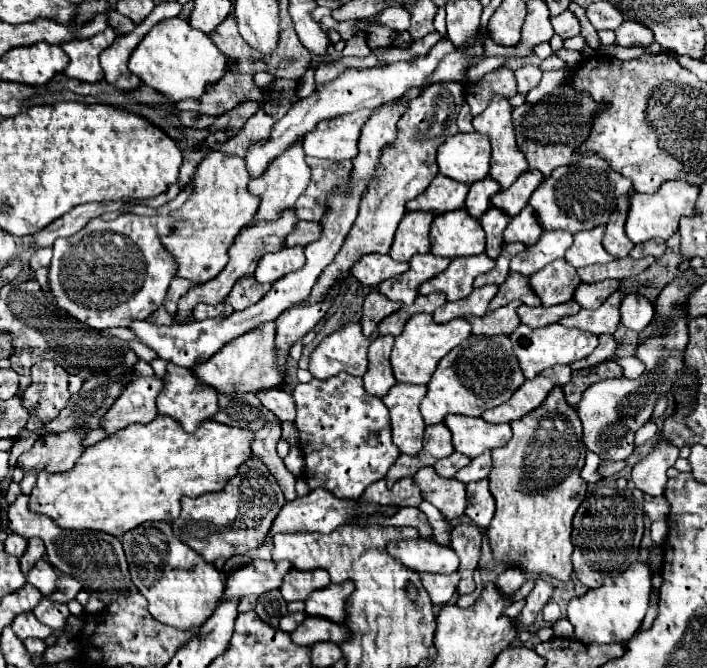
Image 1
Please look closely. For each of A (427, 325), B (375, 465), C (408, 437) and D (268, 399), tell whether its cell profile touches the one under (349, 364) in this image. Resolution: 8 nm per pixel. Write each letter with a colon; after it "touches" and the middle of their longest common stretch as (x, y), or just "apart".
A: apart
B: touches (336, 374)
C: apart
D: apart

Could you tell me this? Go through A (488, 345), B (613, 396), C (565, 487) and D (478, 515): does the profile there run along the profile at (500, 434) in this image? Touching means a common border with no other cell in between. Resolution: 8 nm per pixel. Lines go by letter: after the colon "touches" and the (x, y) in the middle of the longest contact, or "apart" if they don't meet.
A: touches (461, 414)
B: apart
C: touches (507, 441)
D: apart

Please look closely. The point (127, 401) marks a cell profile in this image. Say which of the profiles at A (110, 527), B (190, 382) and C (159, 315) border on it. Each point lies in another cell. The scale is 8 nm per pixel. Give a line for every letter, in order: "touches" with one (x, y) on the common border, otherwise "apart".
A: touches (132, 424)
B: touches (157, 395)
C: apart

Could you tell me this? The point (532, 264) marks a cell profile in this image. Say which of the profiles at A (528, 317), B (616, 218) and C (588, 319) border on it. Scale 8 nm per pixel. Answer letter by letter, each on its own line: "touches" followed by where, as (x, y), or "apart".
A: apart
B: apart
C: apart

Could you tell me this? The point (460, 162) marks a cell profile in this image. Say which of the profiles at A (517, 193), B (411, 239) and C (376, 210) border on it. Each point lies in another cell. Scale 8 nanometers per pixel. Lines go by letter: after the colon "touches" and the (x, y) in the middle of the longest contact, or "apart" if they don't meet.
A: apart
B: apart
C: touches (438, 148)

